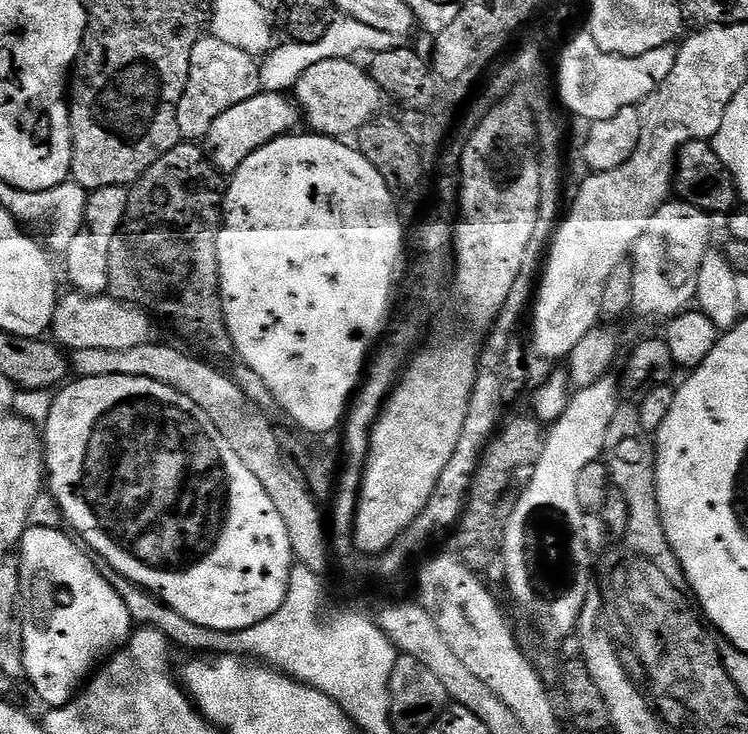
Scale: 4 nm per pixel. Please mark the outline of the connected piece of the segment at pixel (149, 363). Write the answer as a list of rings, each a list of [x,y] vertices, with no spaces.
[[[156,343],[130,346],[130,350],[73,348],[70,352],[70,368],[79,378],[106,378],[107,376],[150,378],[190,398],[190,402],[194,402],[194,406],[201,408],[210,418],[210,422],[218,426],[222,438],[230,442],[230,450],[234,450],[234,454],[242,458],[246,470],[250,470],[254,478],[262,482],[266,494],[270,494],[270,502],[274,502],[278,514],[282,514],[282,522],[286,522],[286,534],[290,534],[293,557],[317,574],[323,573],[324,563],[328,558],[330,560],[330,552],[327,547],[324,549],[326,520],[324,522],[320,517],[321,505],[308,491],[307,483],[288,467],[282,451],[282,440],[276,437],[271,422],[256,409],[259,407],[236,385],[231,375],[226,376],[219,372],[214,365],[207,364],[212,362],[199,355],[187,356],[186,353],[179,352],[168,344]]]

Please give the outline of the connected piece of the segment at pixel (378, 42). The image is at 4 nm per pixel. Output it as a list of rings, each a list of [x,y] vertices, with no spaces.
[[[337,15],[328,24],[326,34],[316,43],[298,43],[285,41],[284,44],[275,45],[259,63],[260,86],[266,92],[283,92],[293,89],[298,78],[310,67],[318,62],[328,61],[330,58],[347,60],[359,57],[358,54],[376,55],[384,50],[404,49],[409,47],[410,38],[402,34],[389,34],[374,30],[373,27],[365,26],[348,16]]]

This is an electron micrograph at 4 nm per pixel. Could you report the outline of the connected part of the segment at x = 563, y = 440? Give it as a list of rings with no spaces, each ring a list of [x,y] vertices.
[[[611,378],[581,388],[569,399],[564,413],[549,427],[552,428],[549,432],[547,429],[543,437],[544,449],[538,458],[538,466],[534,470],[532,481],[524,487],[518,502],[512,508],[506,539],[502,545],[502,557],[509,564],[508,588],[521,609],[532,604],[532,592],[528,592],[528,576],[524,576],[524,520],[528,520],[528,512],[532,512],[532,508],[540,508],[540,504],[545,502],[555,509],[559,500],[575,501],[575,480],[586,466],[603,457],[606,430],[621,400],[621,389],[617,381],[615,384]]]

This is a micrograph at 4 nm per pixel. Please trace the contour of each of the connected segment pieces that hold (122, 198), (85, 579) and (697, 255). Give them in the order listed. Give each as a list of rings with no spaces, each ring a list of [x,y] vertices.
[[[106,186],[95,189],[88,197],[88,205],[84,211],[84,221],[78,230],[78,235],[74,237],[74,242],[70,242],[70,250],[63,253],[64,268],[68,271],[68,280],[71,287],[84,296],[103,296],[108,291],[108,259],[110,258],[110,242],[114,242],[114,234],[120,229],[120,223],[124,220],[124,211],[128,205],[129,189],[124,186]]]
[[[30,526],[18,545],[24,607],[24,676],[49,709],[70,703],[98,665],[123,648],[134,631],[130,610],[126,610],[126,602],[114,590],[111,579],[104,577],[96,569],[97,561],[64,532]]]
[[[676,198],[666,202],[656,211],[654,218],[646,222],[642,238],[636,240],[630,253],[634,270],[632,312],[635,315],[644,320],[667,322],[695,301],[698,270],[701,269],[702,258],[710,250],[712,220],[713,217],[698,206],[690,206]]]

